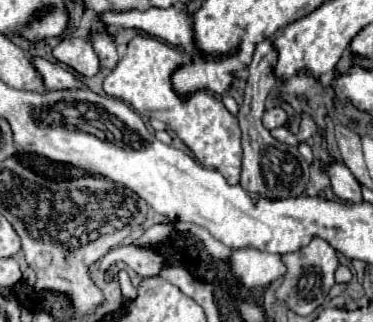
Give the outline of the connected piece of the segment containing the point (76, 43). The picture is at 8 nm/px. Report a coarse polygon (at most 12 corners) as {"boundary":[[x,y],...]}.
{"boundary":[[62,39],[54,57],[84,77],[100,69],[86,39]]}

